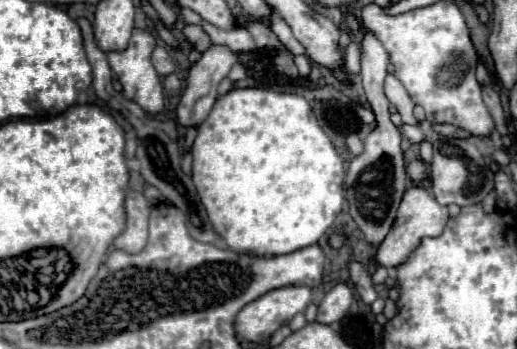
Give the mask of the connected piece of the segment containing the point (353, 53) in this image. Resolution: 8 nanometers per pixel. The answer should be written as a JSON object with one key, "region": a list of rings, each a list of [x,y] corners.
{"region":[[[351,41],[349,47],[347,47],[347,59],[345,59],[345,69],[351,73],[351,75],[357,75],[359,73],[359,43],[357,41]]]}

